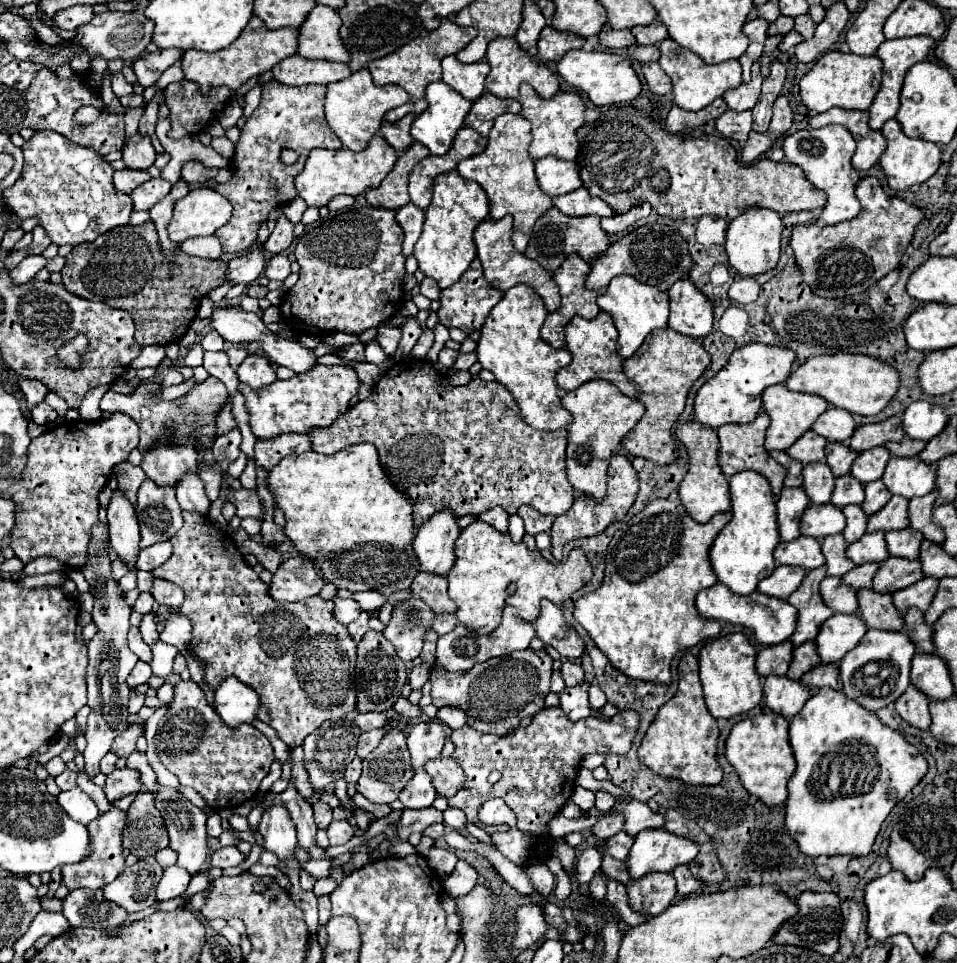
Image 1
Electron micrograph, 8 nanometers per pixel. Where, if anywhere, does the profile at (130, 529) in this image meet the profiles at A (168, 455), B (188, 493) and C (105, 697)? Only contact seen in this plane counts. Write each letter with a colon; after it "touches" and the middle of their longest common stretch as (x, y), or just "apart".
A: apart
B: apart
C: touches (108, 535)

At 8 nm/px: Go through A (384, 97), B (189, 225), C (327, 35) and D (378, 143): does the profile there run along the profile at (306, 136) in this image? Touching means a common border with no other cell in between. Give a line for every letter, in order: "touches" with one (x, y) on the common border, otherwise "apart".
A: touches (327, 121)
B: touches (231, 206)
C: apart
D: touches (305, 161)

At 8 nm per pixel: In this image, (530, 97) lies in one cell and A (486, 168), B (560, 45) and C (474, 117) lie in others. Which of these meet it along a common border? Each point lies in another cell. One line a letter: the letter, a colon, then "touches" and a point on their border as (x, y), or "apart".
A: touches (530, 136)
B: apart
C: touches (519, 104)

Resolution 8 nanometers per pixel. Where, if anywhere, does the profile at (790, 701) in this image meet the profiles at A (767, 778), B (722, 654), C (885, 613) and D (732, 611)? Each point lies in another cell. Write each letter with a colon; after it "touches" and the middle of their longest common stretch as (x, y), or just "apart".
A: touches (778, 714)
B: touches (762, 691)
C: apart
D: apart

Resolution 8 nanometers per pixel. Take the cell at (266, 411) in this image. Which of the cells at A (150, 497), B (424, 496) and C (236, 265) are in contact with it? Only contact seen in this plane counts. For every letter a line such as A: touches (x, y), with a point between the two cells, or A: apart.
A: apart
B: touches (330, 424)
C: apart

